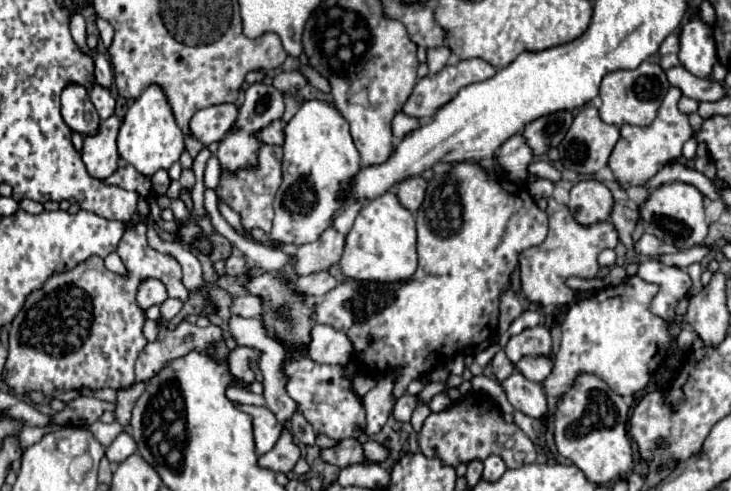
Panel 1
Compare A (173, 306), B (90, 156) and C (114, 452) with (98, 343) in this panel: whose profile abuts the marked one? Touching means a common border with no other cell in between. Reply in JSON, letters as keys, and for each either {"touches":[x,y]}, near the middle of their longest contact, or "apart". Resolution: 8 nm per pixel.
{"A":{"touches":[178,298]},"B":"apart","C":"apart"}

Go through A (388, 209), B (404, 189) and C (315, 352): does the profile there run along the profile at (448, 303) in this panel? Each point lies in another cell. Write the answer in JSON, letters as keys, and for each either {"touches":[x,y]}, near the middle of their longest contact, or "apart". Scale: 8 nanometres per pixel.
{"A":{"touches":[400,281]},"B":{"touches":[423,198]},"C":{"touches":[344,334]}}

